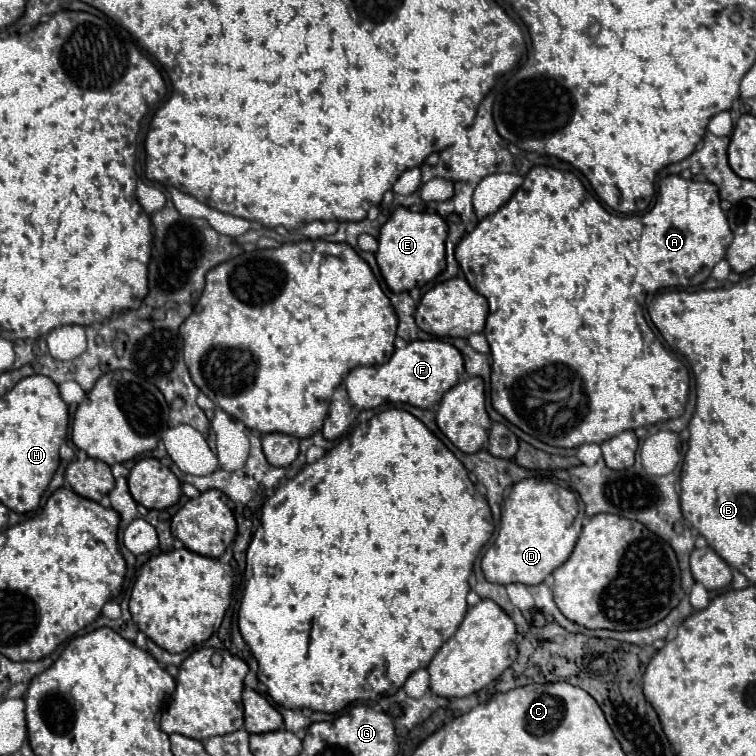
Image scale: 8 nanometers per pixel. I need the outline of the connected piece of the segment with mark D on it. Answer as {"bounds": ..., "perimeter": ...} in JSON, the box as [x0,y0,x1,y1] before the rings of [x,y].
{"bounds":[481,478,583,584],"perimeter":[[[525,478],[517,482],[502,505],[501,530],[493,546],[481,560],[483,574],[495,584],[541,584],[557,566],[561,566],[581,534],[583,502],[579,496],[549,480]]]}

